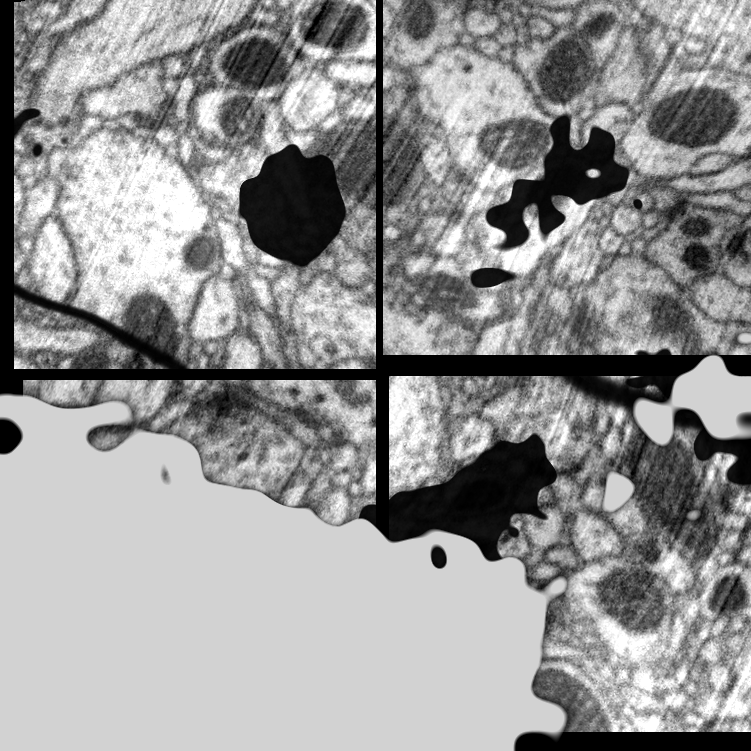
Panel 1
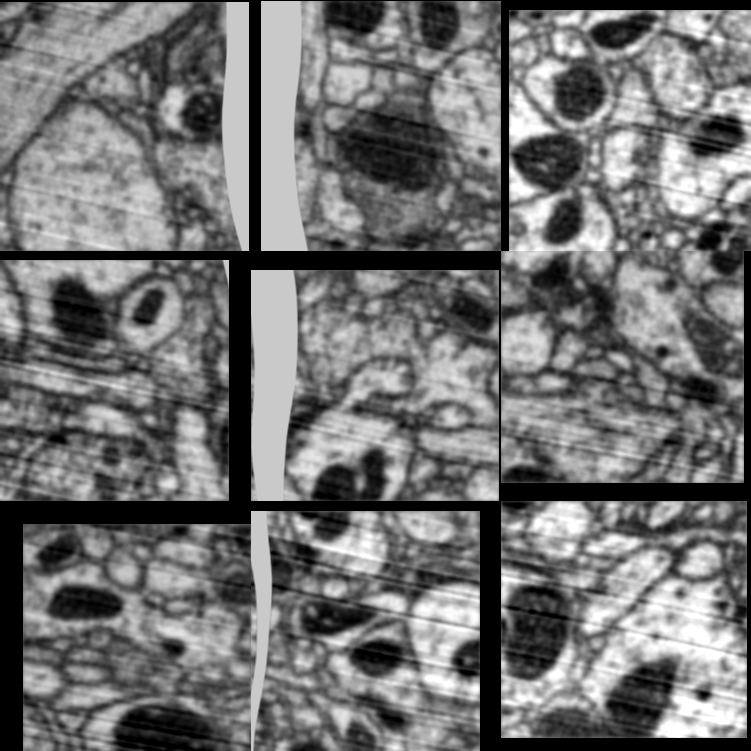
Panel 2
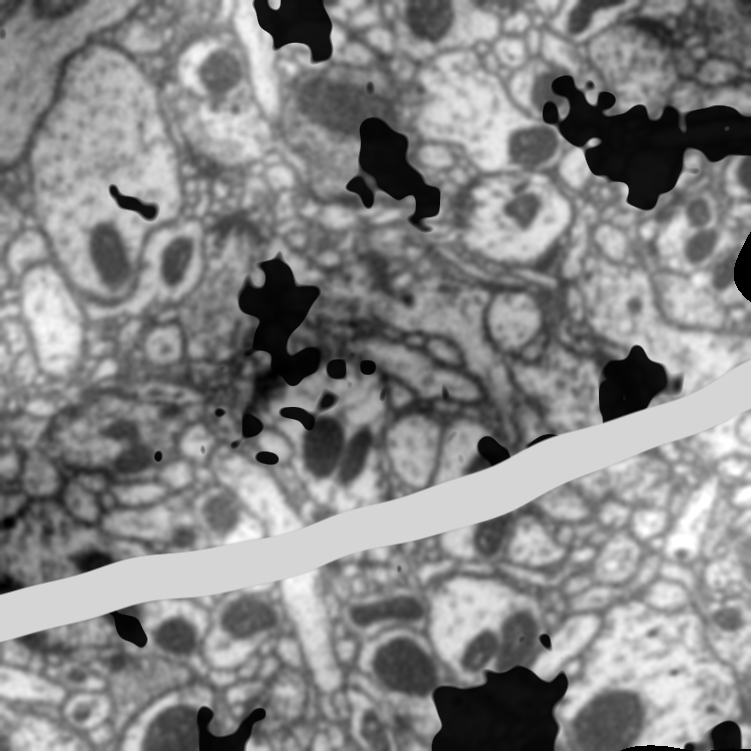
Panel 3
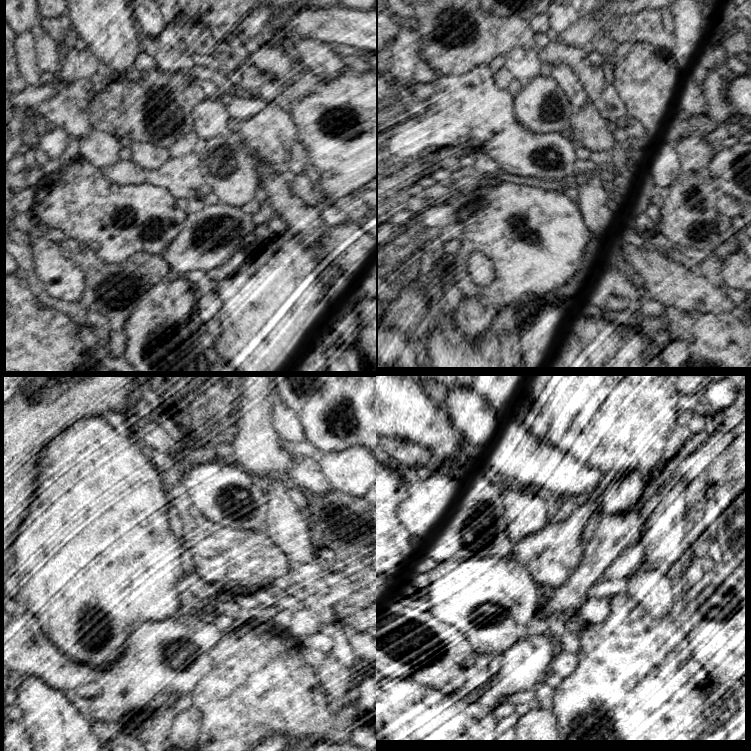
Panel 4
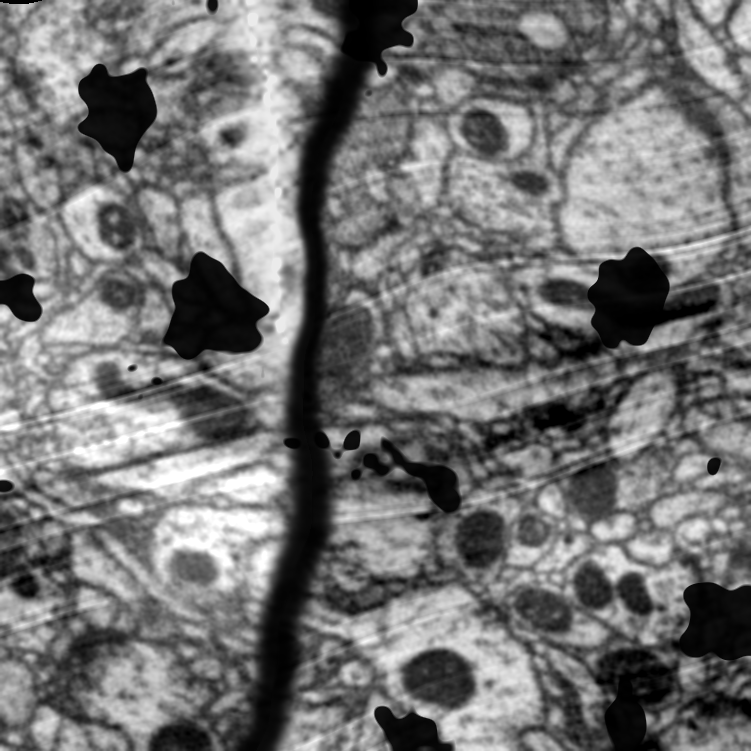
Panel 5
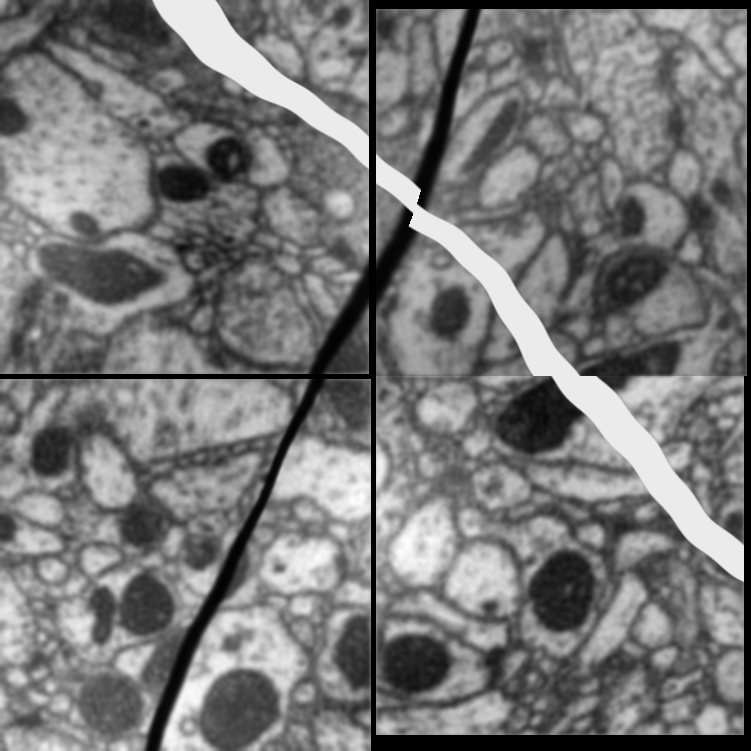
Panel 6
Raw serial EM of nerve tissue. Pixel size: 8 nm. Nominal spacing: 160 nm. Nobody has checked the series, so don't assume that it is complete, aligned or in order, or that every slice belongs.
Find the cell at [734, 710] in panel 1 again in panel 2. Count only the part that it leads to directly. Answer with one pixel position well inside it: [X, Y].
[377, 669]

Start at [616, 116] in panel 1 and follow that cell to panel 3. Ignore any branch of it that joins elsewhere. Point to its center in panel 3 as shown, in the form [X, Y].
[577, 167]

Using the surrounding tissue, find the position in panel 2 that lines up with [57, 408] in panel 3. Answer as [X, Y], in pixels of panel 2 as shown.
[34, 447]

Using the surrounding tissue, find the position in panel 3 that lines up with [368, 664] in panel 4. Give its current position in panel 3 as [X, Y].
[337, 238]

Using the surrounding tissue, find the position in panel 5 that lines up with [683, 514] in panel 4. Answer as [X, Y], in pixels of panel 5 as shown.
[58, 520]

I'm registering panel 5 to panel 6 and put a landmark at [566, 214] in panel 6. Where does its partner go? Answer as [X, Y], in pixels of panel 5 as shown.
[185, 205]

